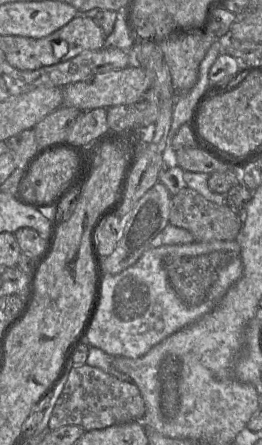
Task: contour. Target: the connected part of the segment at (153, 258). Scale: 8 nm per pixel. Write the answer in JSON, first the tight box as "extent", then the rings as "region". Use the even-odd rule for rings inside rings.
{"extent":[84,239,243,358],"region":[[[236,239],[149,248],[135,264],[121,273],[106,274],[102,282],[101,301],[84,345],[97,347],[113,357],[139,358],[145,355],[155,345],[191,325],[215,307],[243,273],[243,263],[239,253],[240,245]],[[213,252],[227,252],[231,255],[231,260],[219,271],[202,303],[194,306],[185,304],[168,280],[163,259],[210,256]]]}

